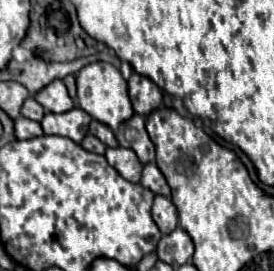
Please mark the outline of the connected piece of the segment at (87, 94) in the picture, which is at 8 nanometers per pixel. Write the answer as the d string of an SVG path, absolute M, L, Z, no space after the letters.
M93 62L83 66L77 72L77 104L83 108L91 118L107 124L111 130L117 130L117 126L133 116L131 100L127 94L127 82L121 76L121 72L107 62Z

